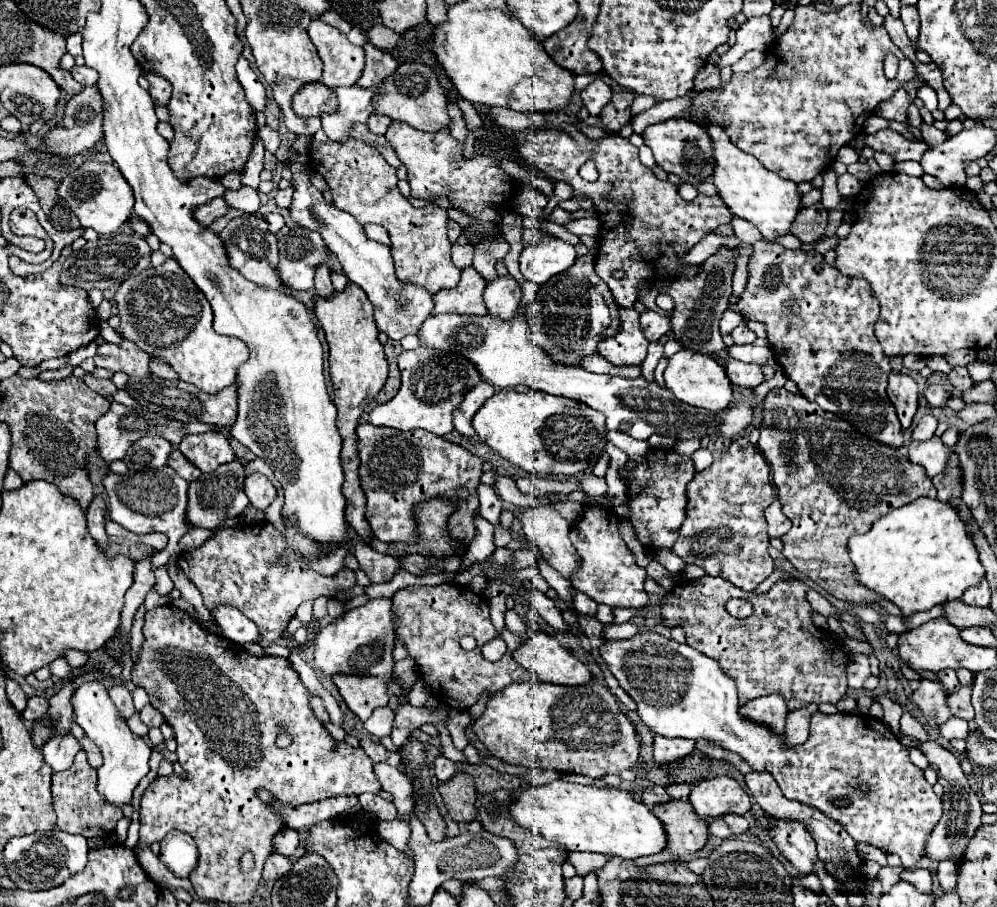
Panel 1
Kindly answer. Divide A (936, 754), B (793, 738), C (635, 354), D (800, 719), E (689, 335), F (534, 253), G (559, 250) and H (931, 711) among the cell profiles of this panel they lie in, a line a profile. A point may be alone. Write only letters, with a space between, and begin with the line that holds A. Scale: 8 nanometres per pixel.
A
B D
C
E
F G
H

